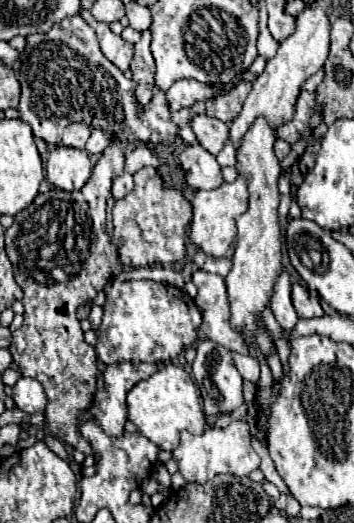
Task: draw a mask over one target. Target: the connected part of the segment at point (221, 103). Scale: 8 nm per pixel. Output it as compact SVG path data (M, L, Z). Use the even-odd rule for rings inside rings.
M242 80L238 86L232 88L232 92L206 100L206 114L222 114L222 122L232 122L242 110L242 104L250 94L250 88L252 84Z

